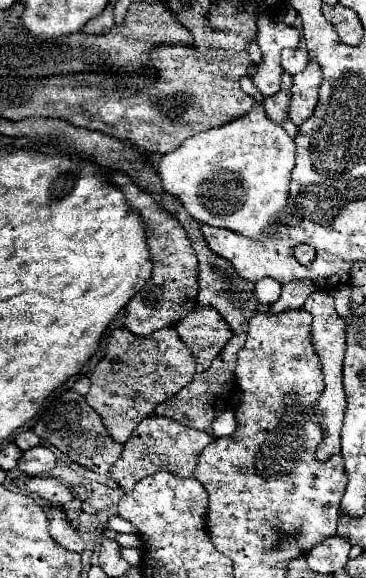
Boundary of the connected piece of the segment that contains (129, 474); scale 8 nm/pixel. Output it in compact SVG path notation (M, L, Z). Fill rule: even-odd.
M151 415L149 419L143 419L137 425L137 429L129 437L129 441L123 445L123 453L109 469L107 477L113 479L125 493L131 493L137 481L141 481L143 477L151 475L151 473L157 473L157 471L169 471L181 479L193 477L197 459L209 443L213 443L213 437L205 431L189 429L173 419L167 419L167 417Z

